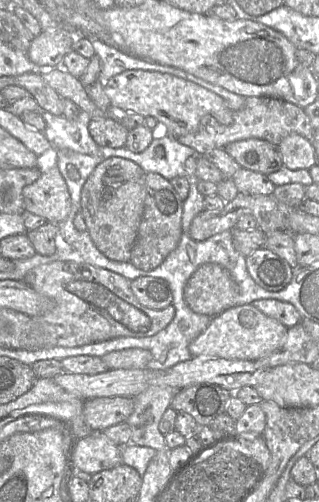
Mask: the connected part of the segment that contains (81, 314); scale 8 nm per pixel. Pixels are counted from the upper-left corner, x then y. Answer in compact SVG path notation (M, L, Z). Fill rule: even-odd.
M54 261L39 265L23 281L54 302L51 312L31 316L34 323L26 337L30 350L80 347L118 337L149 337L167 327L175 316L173 305L159 310L147 308L135 298L129 279L88 263Z

